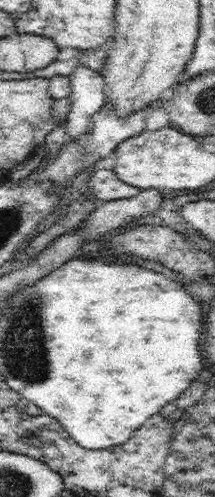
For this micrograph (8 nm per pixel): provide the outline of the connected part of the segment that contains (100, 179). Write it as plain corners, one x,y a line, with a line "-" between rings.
108,169
93,171
87,181
87,187
90,187
92,194
96,197
96,202
99,203
134,197
136,193
141,192
138,187
128,185
118,179
114,170

